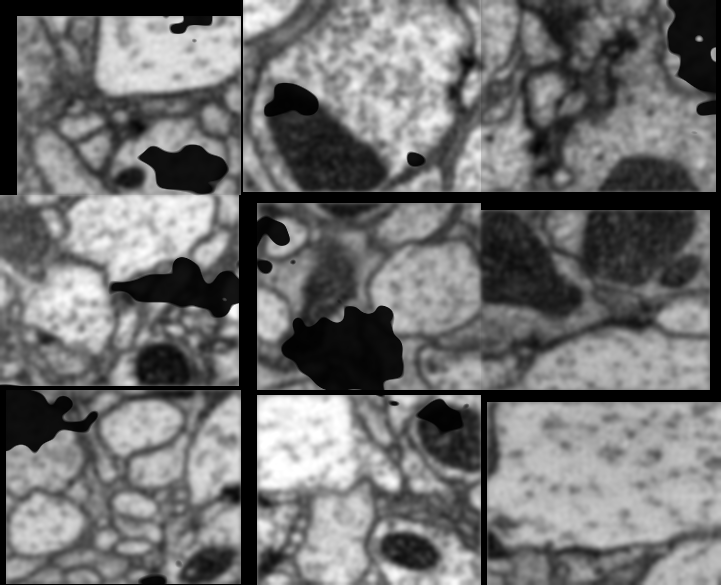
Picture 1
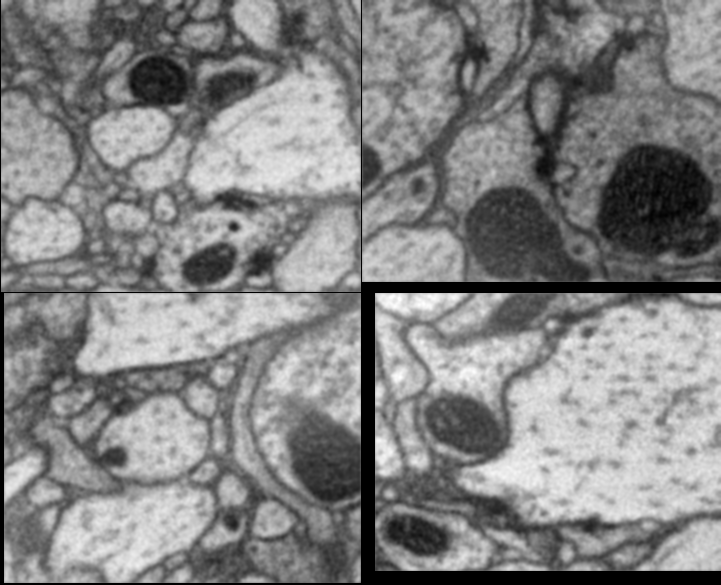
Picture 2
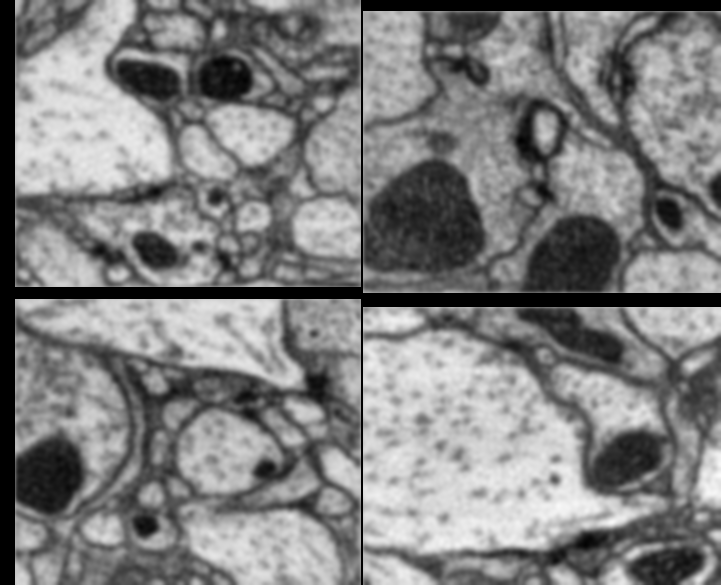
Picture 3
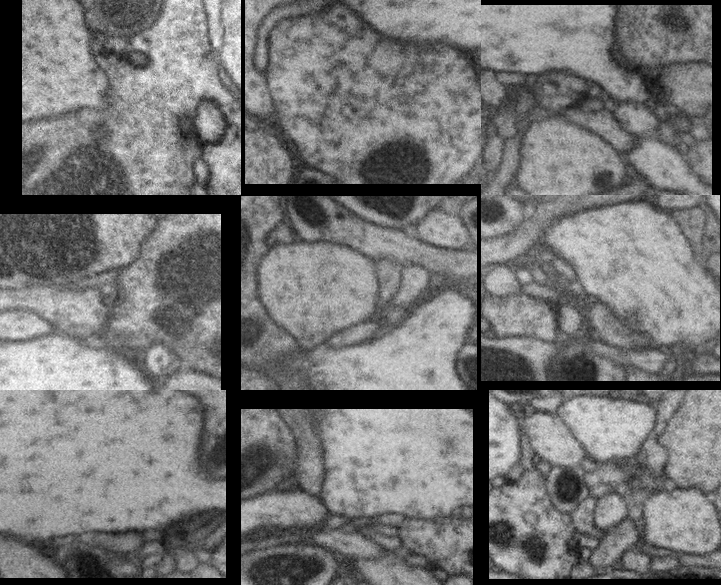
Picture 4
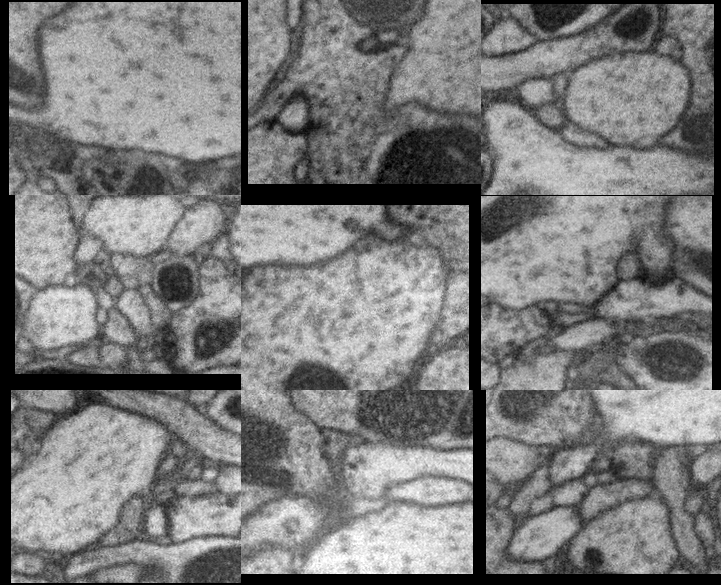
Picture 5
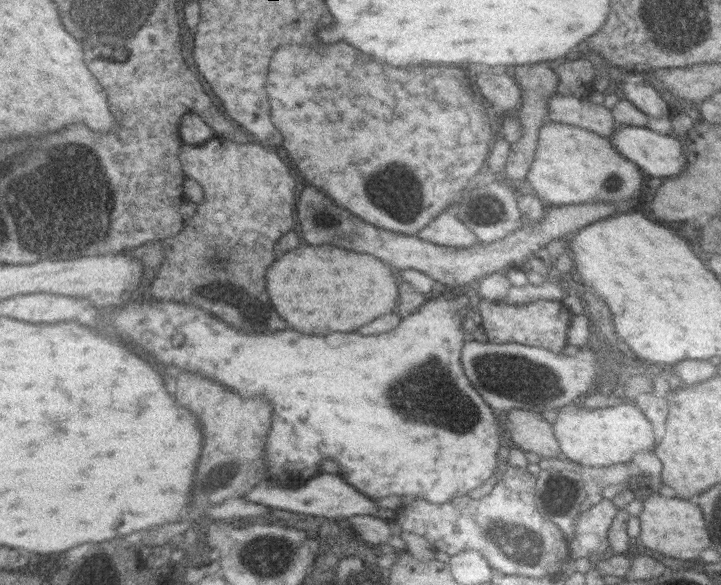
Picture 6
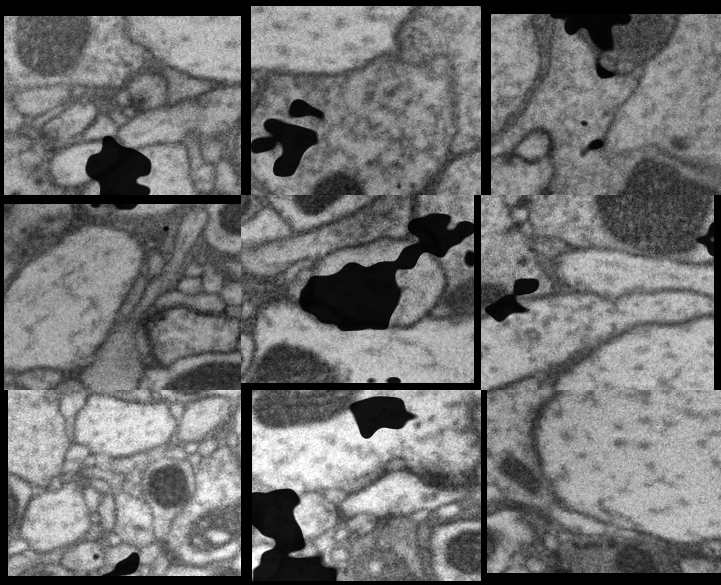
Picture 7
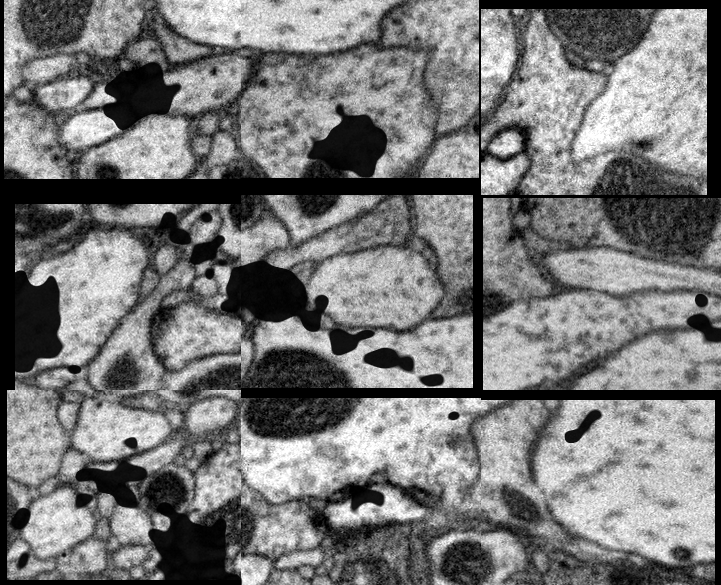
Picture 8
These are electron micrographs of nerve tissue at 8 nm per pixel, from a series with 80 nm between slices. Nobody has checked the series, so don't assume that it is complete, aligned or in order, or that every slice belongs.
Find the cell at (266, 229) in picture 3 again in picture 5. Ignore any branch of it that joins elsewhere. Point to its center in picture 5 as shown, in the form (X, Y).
(130, 304)

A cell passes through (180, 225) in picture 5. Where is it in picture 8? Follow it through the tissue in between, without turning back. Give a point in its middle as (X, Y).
(211, 413)

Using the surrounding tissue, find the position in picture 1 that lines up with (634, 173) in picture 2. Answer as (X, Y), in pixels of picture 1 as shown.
(627, 180)

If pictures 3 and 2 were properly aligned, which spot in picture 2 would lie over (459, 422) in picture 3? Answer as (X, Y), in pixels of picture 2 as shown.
(638, 393)

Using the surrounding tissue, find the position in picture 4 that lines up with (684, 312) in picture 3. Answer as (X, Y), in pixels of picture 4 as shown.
(317, 298)

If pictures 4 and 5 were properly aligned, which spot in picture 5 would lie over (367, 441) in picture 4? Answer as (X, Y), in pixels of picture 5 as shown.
(576, 228)

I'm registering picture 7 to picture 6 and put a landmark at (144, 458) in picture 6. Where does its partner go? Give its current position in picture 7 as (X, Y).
(582, 446)

